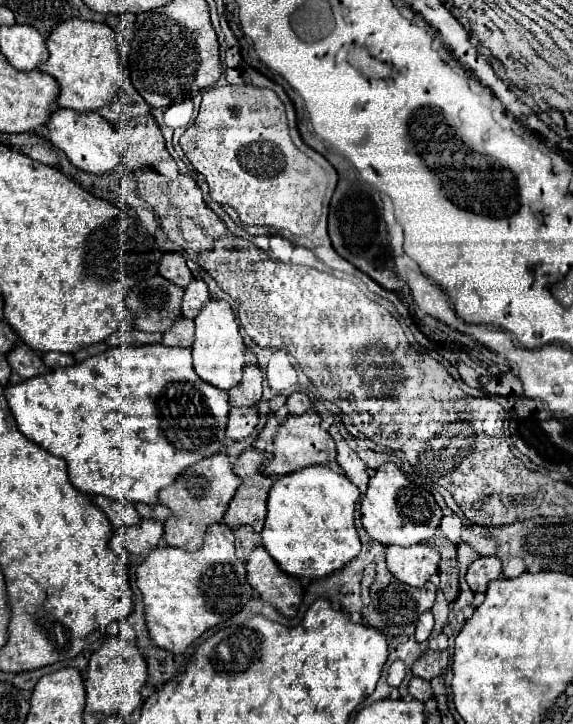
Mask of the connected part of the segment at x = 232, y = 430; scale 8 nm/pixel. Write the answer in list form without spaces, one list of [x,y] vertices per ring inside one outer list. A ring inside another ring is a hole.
[[[238,407],[228,415],[226,437],[232,441],[240,441],[248,437],[258,425],[258,409],[256,407]]]

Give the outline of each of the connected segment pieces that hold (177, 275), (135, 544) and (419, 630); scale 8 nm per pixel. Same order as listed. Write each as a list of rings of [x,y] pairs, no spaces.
[[[168,251],[162,255],[160,265],[158,265],[158,273],[162,277],[166,277],[168,281],[176,283],[178,287],[186,287],[192,281],[192,273],[186,267],[186,259],[182,253],[178,251]]]
[[[140,519],[138,525],[118,531],[118,537],[124,543],[126,551],[145,555],[160,543],[162,533],[164,533],[164,525],[160,521]]]
[[[426,611],[416,623],[416,641],[422,643],[422,641],[430,639],[432,627],[434,627],[434,615],[432,615],[432,611]]]

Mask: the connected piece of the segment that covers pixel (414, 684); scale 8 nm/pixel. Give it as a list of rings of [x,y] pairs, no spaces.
[[[412,677],[412,679],[410,679],[410,683],[408,683],[408,693],[412,695],[412,699],[422,701],[422,703],[432,697],[430,683],[424,681],[424,679],[418,679],[418,677]]]

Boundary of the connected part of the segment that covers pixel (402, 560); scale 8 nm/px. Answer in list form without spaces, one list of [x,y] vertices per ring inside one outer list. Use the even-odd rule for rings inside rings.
[[[418,543],[410,547],[388,545],[386,563],[392,575],[396,575],[402,583],[422,587],[430,579],[430,575],[438,571],[440,553],[426,543]]]

